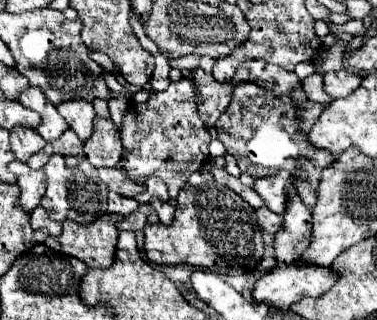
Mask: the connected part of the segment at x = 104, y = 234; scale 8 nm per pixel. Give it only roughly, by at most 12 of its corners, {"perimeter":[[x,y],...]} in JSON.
{"perimeter":[[117,217],[89,227],[63,223],[45,245],[107,269],[115,257]]}

